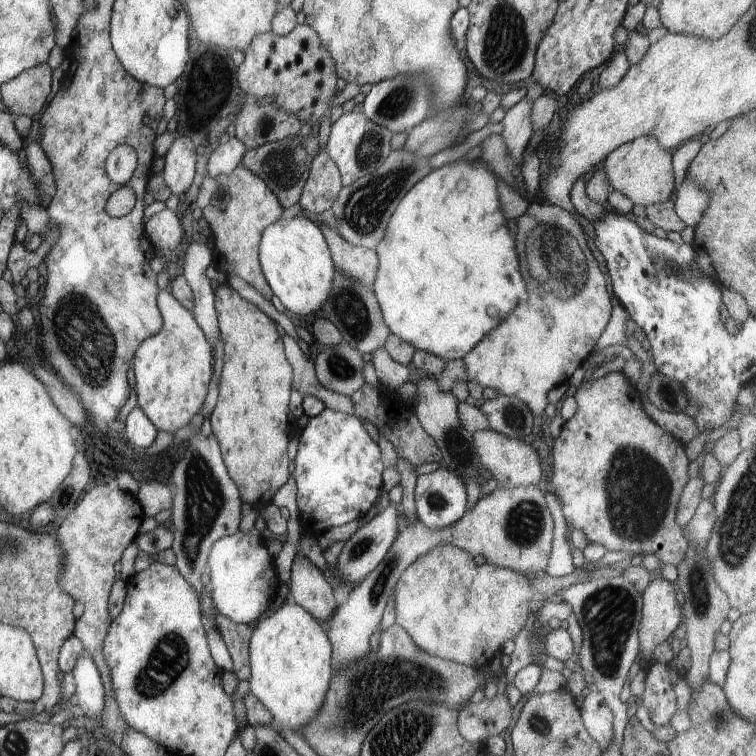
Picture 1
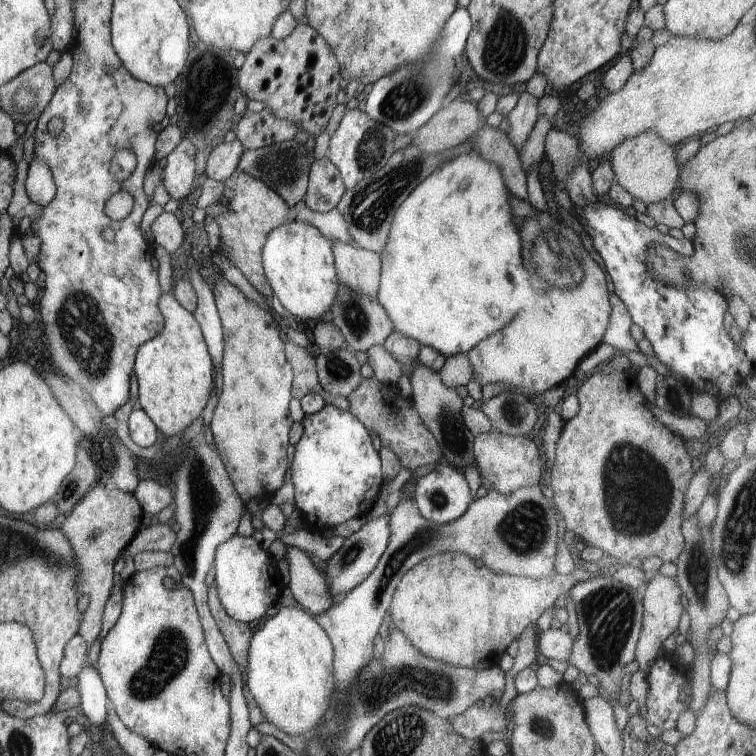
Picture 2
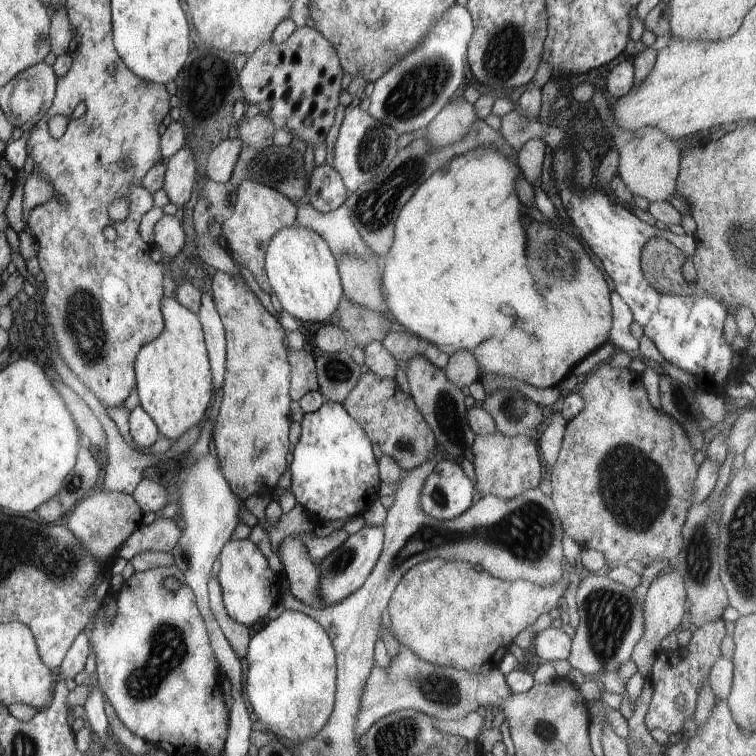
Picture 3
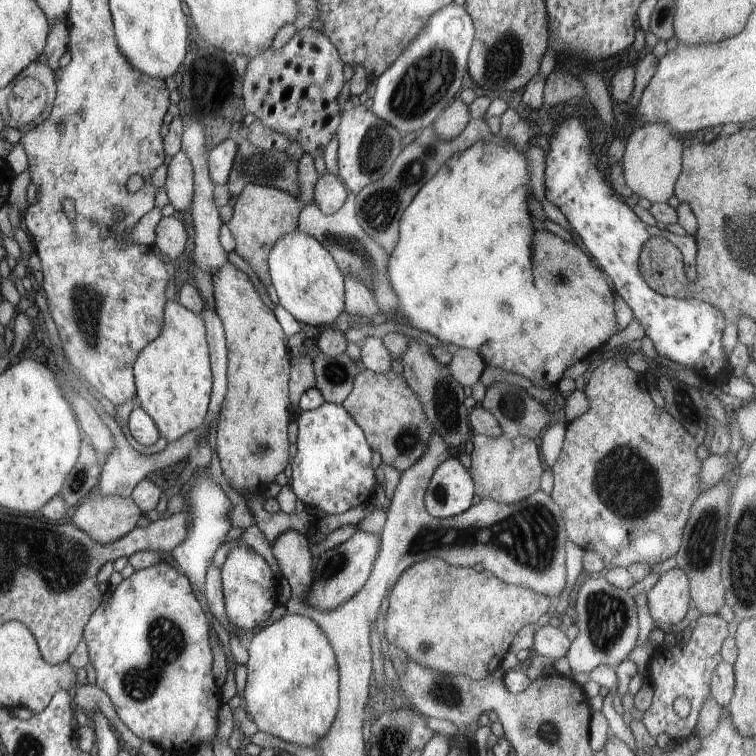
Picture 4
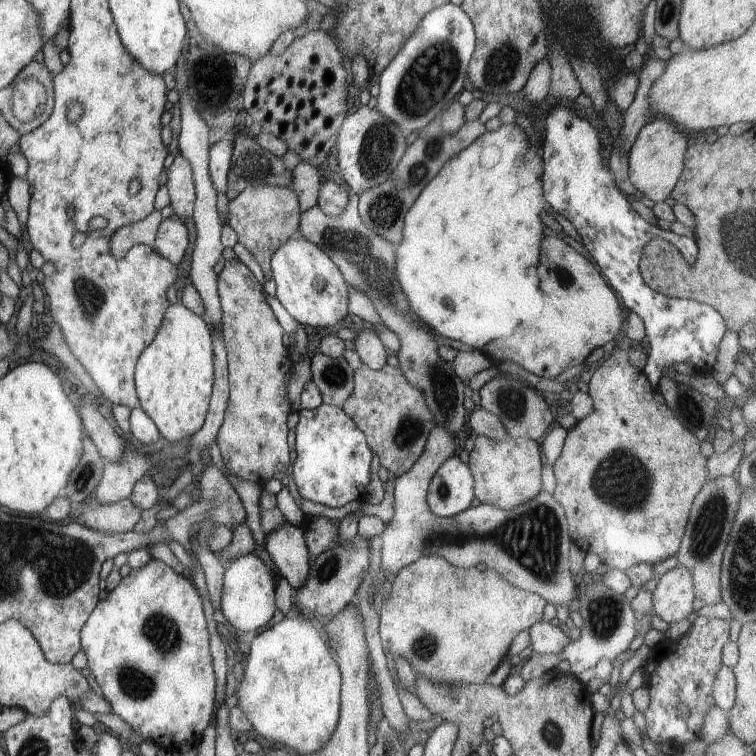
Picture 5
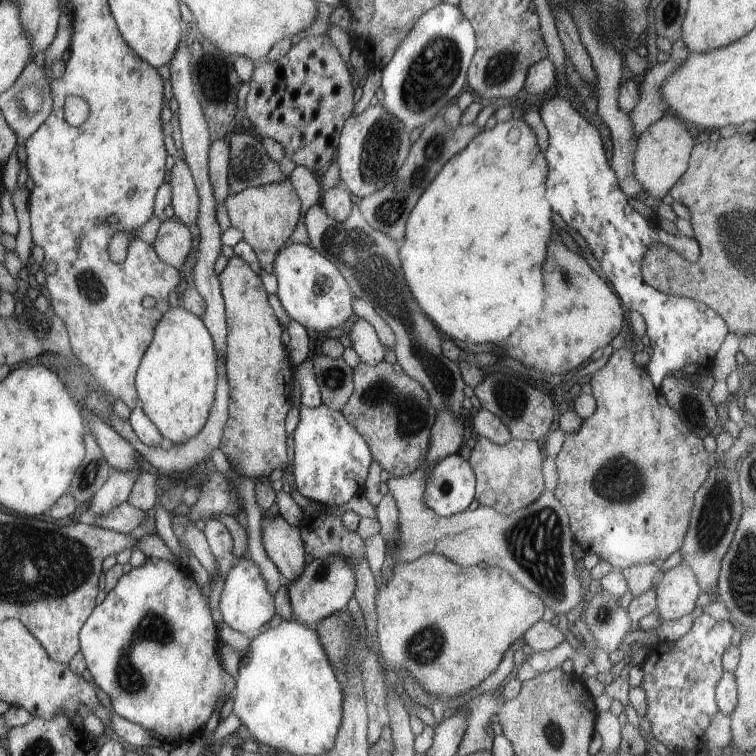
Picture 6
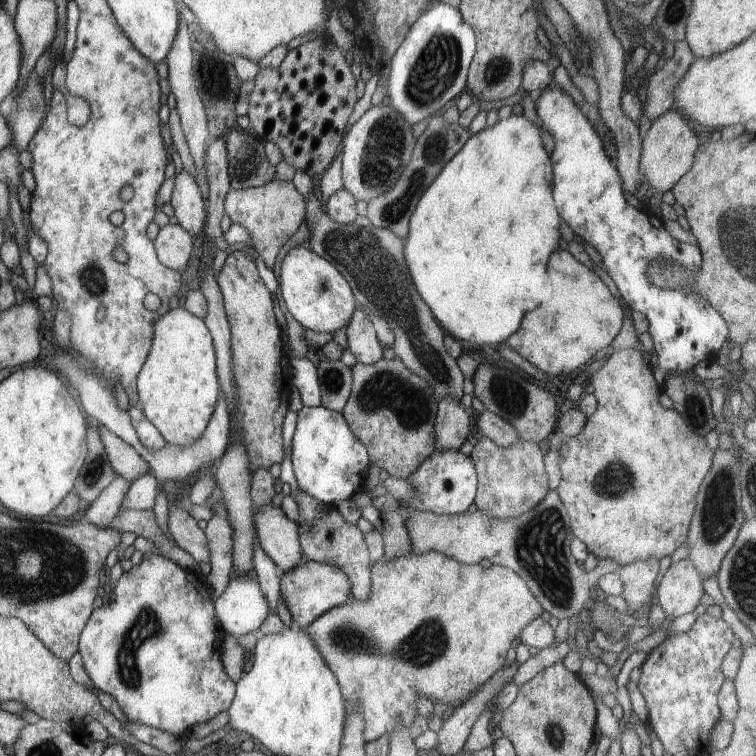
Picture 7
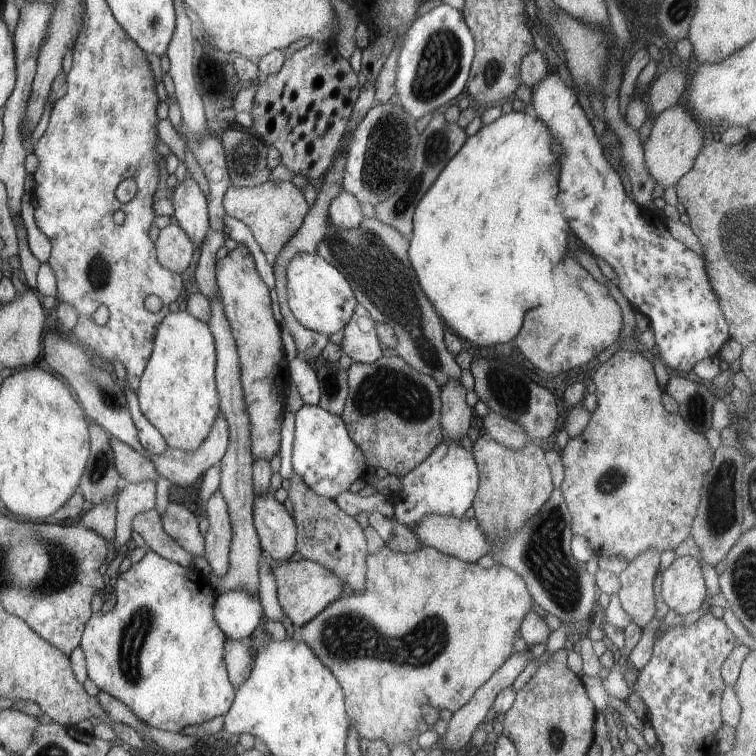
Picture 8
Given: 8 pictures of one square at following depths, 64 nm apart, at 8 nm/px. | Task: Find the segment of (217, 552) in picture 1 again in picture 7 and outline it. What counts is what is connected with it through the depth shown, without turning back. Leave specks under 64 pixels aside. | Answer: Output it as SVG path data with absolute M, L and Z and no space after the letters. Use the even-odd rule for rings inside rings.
M254 570L229 576L227 586L213 606L222 631L234 637L255 633L269 614Z

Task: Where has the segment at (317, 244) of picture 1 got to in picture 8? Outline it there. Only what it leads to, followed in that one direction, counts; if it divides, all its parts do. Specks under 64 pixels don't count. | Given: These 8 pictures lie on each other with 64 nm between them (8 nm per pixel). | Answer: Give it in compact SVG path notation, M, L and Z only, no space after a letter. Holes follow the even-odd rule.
M304 252L293 254L285 268L285 280L287 306L301 326L329 336L349 322L357 304L353 290L343 274L319 255Z

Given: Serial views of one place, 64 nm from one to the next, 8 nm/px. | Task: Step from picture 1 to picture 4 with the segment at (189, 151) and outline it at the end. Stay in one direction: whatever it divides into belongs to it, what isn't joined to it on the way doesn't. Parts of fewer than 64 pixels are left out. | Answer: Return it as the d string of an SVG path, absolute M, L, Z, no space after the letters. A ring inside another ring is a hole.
M183 150L171 156L166 165L166 178L162 186L167 193L168 204L178 212L186 211L192 203L194 193L193 167Z

